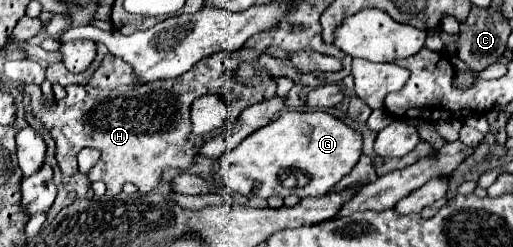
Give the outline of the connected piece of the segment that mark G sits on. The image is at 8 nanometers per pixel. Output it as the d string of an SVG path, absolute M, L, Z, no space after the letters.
M284 112L274 122L266 124L264 128L250 134L242 144L224 152L214 164L214 178L220 186L228 188L230 192L238 192L242 196L260 196L268 200L270 196L286 198L290 194L298 198L306 196L324 196L332 186L336 186L350 170L356 166L362 154L362 136L348 128L344 122L334 118L328 112Z

